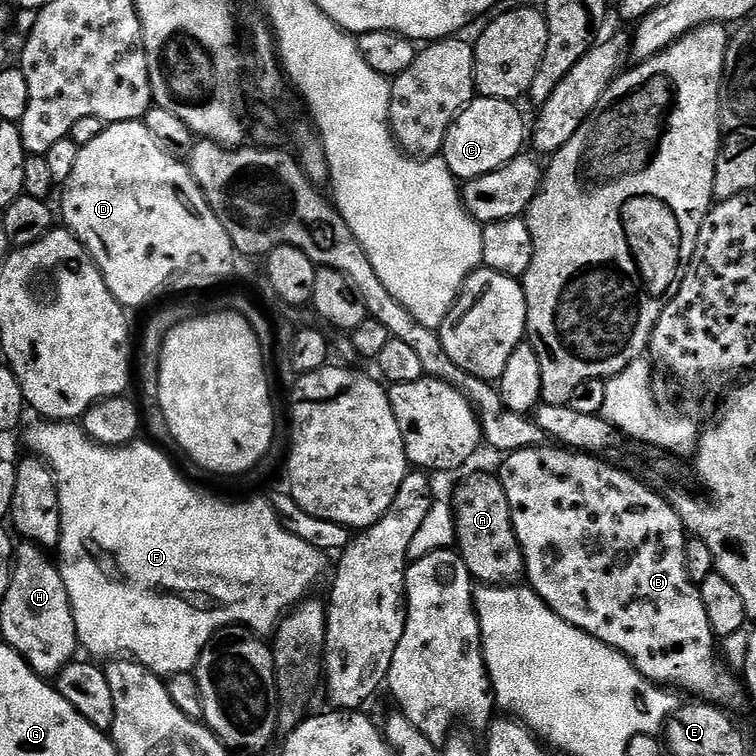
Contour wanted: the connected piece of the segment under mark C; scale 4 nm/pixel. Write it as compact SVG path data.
M487 98L473 99L452 121L448 127L448 133L444 139L444 151L442 159L446 167L456 177L457 181L473 180L482 174L490 174L502 166L509 164L515 156L521 155L523 146L526 144L526 120L520 117L517 105L511 100L490 100Z

